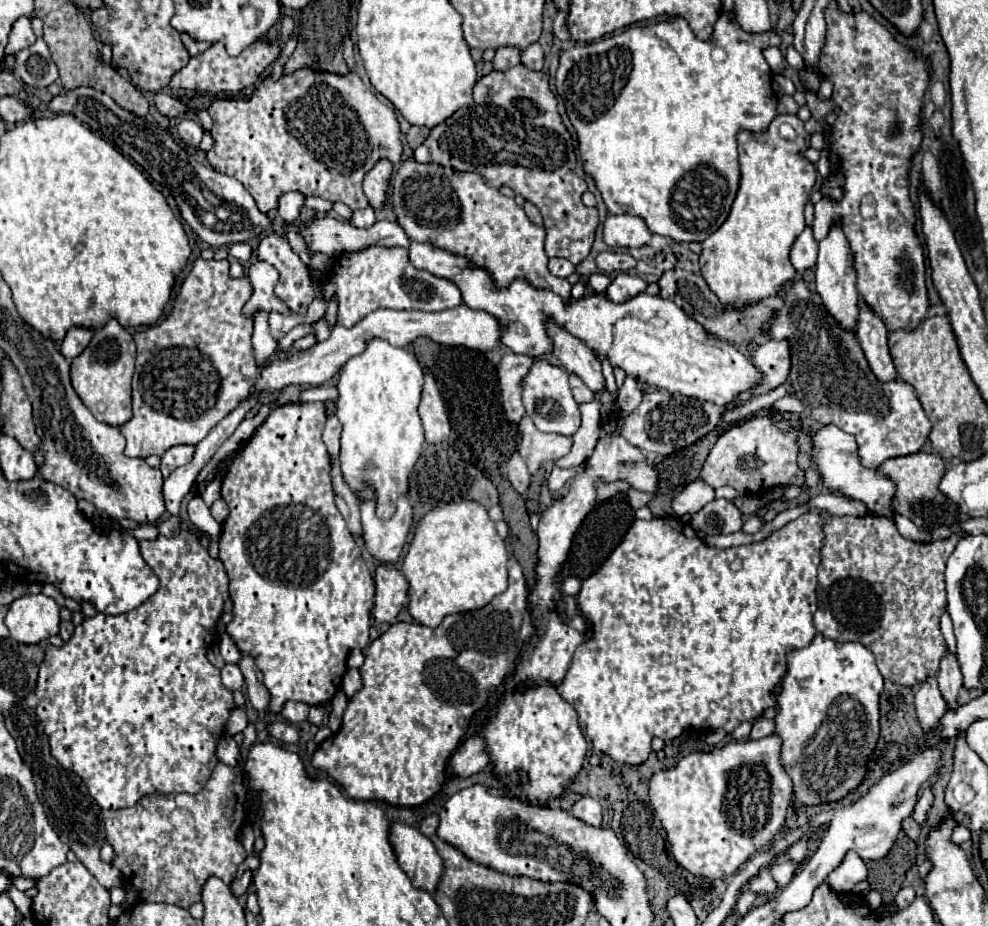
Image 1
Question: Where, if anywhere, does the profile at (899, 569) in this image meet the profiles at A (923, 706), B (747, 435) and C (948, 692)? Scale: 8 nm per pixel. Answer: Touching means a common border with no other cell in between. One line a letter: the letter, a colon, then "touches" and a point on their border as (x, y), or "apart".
A: touches (924, 680)
B: apart
C: touches (940, 662)

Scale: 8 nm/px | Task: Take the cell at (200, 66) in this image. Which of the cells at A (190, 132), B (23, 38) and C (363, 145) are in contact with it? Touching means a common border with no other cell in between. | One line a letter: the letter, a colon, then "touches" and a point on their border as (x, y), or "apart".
A: apart
B: apart
C: touches (227, 96)

